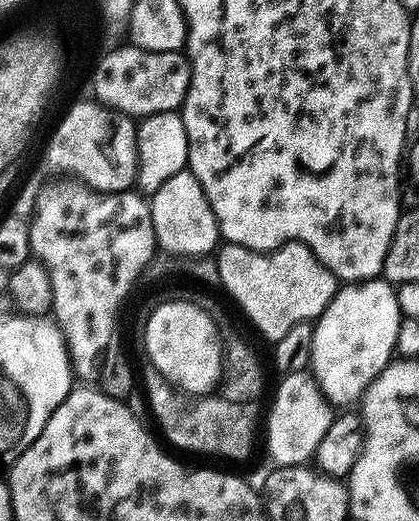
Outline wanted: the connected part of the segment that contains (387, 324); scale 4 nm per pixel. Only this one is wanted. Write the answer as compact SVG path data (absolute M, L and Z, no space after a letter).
M386 279L351 282L340 287L329 306L314 321L310 371L320 385L353 384L361 392L372 377L391 362L401 313L396 289Z

